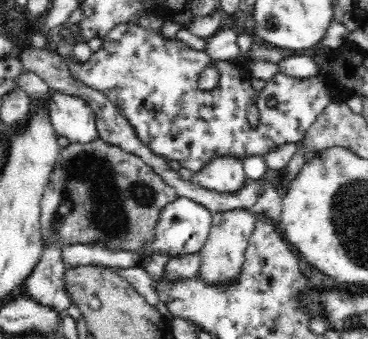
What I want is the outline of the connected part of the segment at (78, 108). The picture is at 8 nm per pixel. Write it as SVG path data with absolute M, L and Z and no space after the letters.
M54 91L48 113L56 134L67 136L70 143L90 143L100 138L93 109L75 95Z

